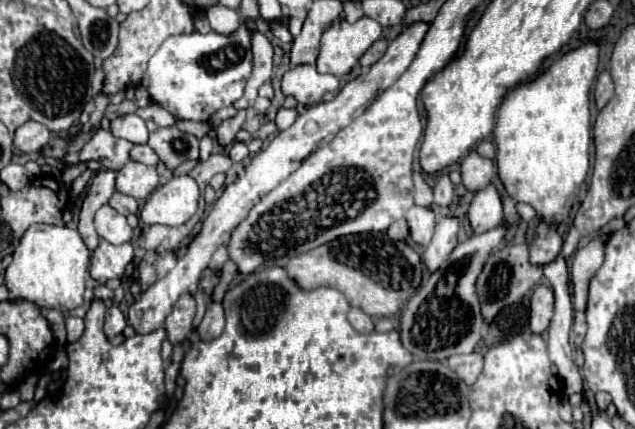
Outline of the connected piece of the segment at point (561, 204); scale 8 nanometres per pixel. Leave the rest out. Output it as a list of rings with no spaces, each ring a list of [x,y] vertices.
[[[585,43],[579,49],[565,53],[537,79],[521,83],[515,89],[511,89],[496,112],[497,121],[493,138],[497,145],[499,179],[515,201],[529,203],[539,217],[539,225],[535,229],[535,237],[531,243],[531,265],[547,265],[559,255],[563,239],[557,233],[557,229],[553,229],[553,225],[563,223],[567,219],[565,213],[567,199],[585,181],[589,171],[589,143],[591,143],[589,91],[597,73],[597,61],[599,61],[599,47],[595,43]]]

